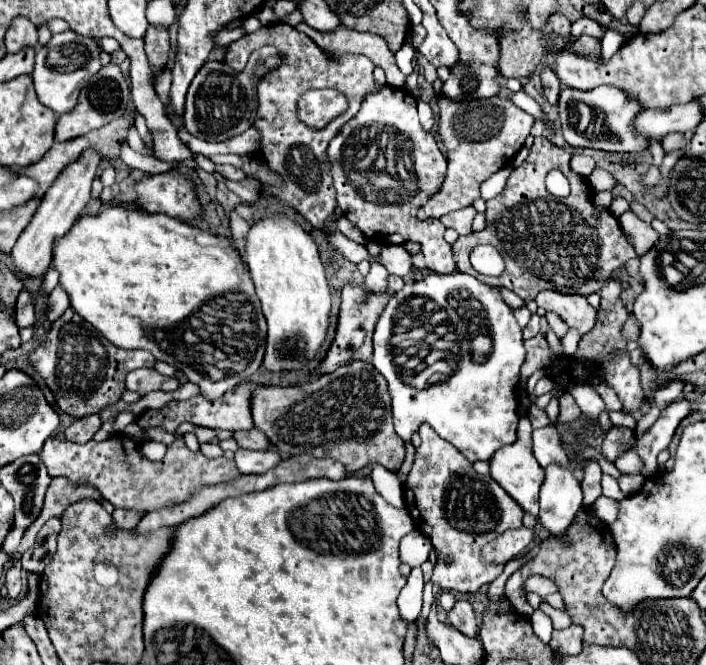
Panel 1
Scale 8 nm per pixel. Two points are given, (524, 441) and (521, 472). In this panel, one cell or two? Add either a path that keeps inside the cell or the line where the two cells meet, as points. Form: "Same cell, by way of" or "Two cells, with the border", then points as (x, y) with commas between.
Same cell, by way of (523, 472)

